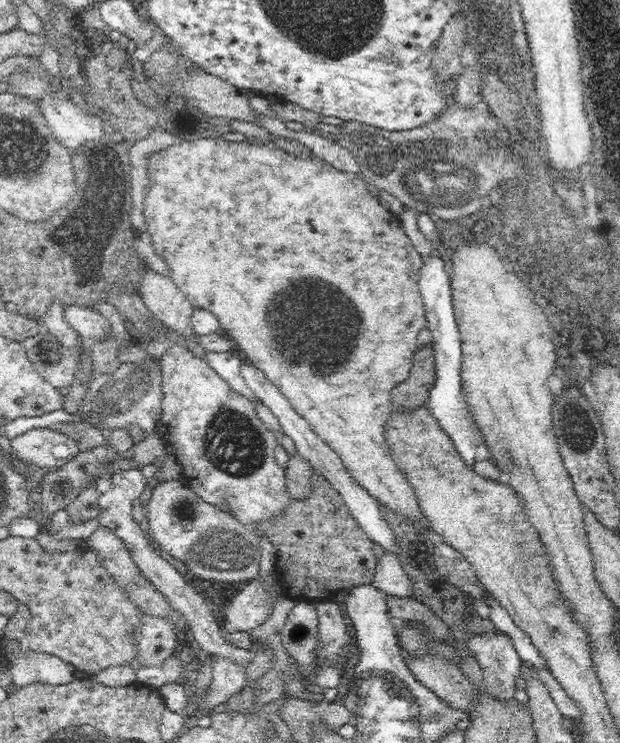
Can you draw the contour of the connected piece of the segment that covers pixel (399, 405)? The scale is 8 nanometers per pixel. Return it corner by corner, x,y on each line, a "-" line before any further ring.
432,343
418,349
412,360
408,378
397,384
391,393
393,407
401,412
410,412
426,406
436,382
436,357

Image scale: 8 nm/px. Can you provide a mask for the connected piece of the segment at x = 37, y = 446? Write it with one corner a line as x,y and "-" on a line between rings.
34,428
10,440
17,469
45,472
71,462
83,447
60,432
48,428

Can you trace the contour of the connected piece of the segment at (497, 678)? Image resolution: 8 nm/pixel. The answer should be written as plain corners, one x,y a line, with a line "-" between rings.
498,630
492,634
473,633
466,645
482,669
482,693
496,700
515,700
516,679
523,661
510,637

